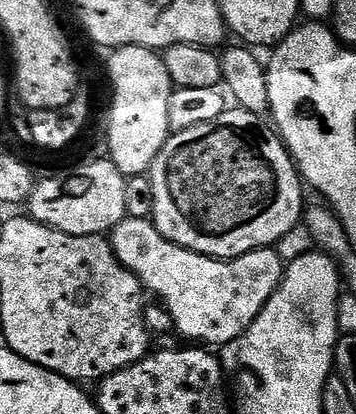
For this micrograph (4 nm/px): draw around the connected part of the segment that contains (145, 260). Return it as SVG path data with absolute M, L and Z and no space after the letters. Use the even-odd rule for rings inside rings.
M147 218L120 221L116 228L111 229L109 239L119 261L135 275L150 295L152 292L159 296L160 302L167 307L167 312L171 315L172 326L187 339L184 341L202 342L207 346L222 346L236 340L267 305L268 298L279 288L285 271L285 260L275 253L274 247L258 248L237 257L236 260L218 260L169 242L169 238L159 233L154 223Z

